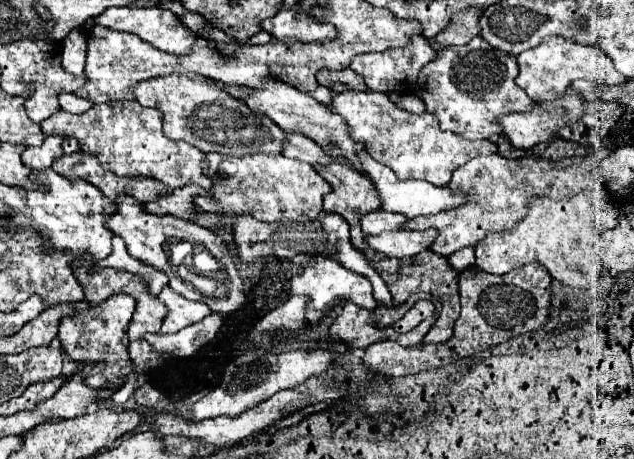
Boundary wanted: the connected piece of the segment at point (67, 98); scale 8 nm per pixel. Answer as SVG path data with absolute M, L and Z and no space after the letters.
M61 93L59 97L59 105L69 111L69 113L85 113L87 109L91 109L95 103L89 101L89 99L81 99L81 97L75 97L73 93Z

